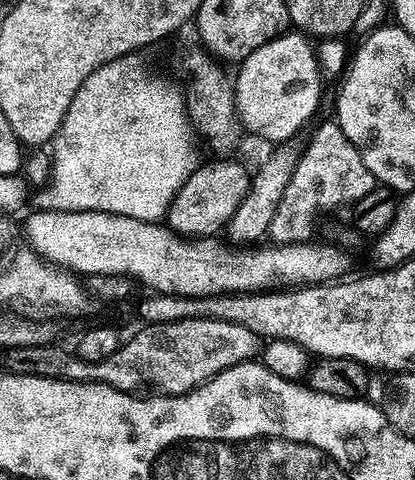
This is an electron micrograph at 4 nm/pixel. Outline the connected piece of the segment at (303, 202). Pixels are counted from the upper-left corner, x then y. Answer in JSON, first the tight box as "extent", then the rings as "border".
{"extent":[270,118,378,244],"border":[[[328,118],[325,124],[313,130],[312,137],[307,137],[294,178],[290,178],[290,186],[286,186],[282,202],[278,202],[270,229],[271,239],[282,244],[307,241],[308,223],[318,208],[336,208],[344,200],[355,202],[362,194],[370,194],[370,190],[377,187],[378,181],[370,170],[366,170],[366,162],[362,162],[362,154],[358,154],[354,142],[342,134],[335,119]]]}

